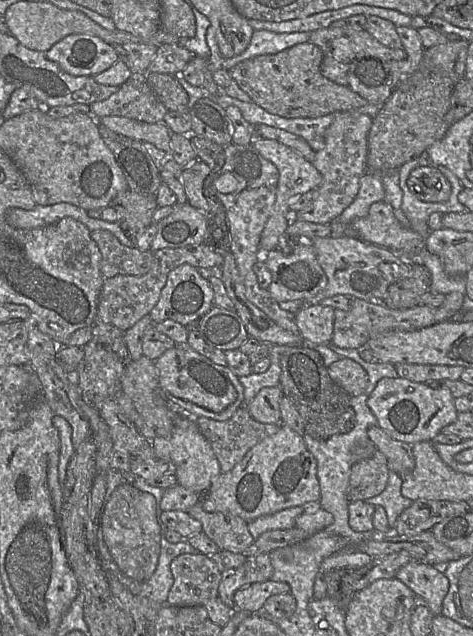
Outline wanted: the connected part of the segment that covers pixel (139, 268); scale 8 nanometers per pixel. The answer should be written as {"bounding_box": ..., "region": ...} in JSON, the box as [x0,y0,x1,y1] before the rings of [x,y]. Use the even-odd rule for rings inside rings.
{"bounding_box":[90,230,153,279],"region":[[[94,230],[90,235],[102,254],[100,272],[104,279],[116,275],[142,276],[150,270],[153,252],[127,247],[107,230]]]}

